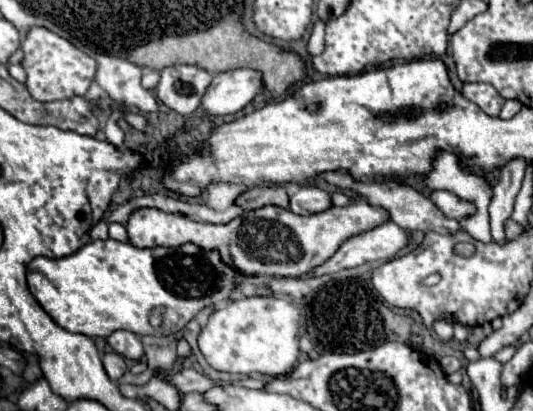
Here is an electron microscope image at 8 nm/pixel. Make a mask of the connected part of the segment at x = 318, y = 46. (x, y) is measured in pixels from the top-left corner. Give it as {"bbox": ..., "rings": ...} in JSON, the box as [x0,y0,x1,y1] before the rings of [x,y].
{"bbox":[308,20,324,56],"rings":[[[318,20],[312,28],[312,36],[308,40],[308,54],[318,56],[324,52],[324,24]]]}

